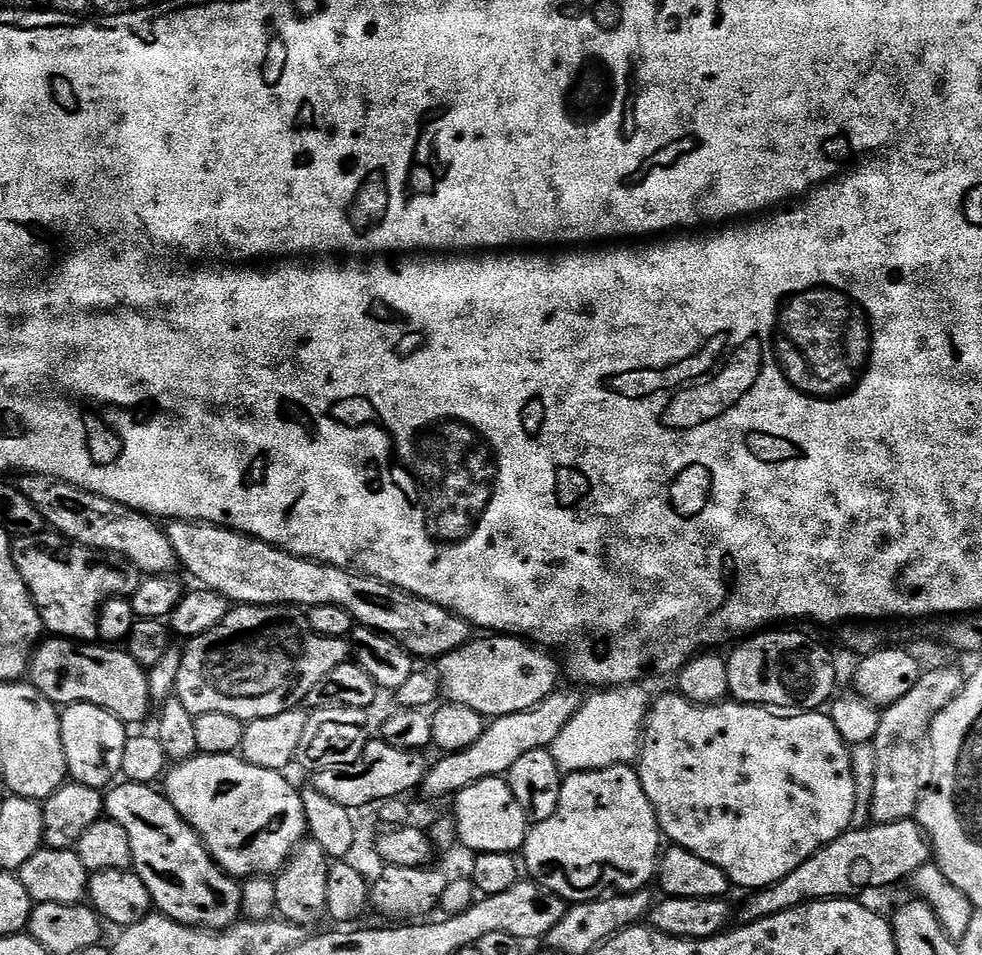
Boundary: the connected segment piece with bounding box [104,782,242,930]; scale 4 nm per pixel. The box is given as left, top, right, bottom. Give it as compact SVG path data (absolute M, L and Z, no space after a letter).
M120 782L107 789L104 811L107 819L118 822L118 826L126 830L126 838L130 838L132 868L136 876L142 878L146 890L150 890L155 911L159 915L168 916L179 924L203 926L208 930L231 926L241 919L240 884L215 864L200 835L180 817L178 810L174 810L167 796L150 784Z

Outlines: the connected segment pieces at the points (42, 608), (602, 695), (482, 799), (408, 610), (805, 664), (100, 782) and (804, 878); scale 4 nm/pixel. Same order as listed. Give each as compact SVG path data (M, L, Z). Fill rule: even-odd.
M59 534L15 537L12 557L38 610L41 625L62 640L95 641L100 634L98 618L104 602L132 597L142 579L141 573L127 560L79 547Z
M643 683L620 684L617 688L596 690L591 693L593 696L589 700L587 697L581 703L578 714L574 714L574 718L570 718L570 722L566 722L562 734L558 734L558 738L554 738L550 749L554 762L558 762L561 773L593 772L615 764L631 765L639 757L644 735L644 722L648 719L650 707L650 695L648 696L644 687Z
M491 776L482 782L474 782L474 786L466 786L454 797L456 803L456 839L472 851L519 853L524 847L530 822L526 814L522 814L522 806L514 798L507 779Z
M174 520L167 525L166 535L170 546L174 546L179 567L185 568L199 587L208 588L228 600L229 605L286 606L301 610L338 606L346 610L359 627L391 636L413 657L425 656L432 661L448 656L473 639L472 625L434 602L411 596L373 576L304 560L272 544L235 532L233 528Z
M780 630L749 635L745 644L727 653L728 696L737 704L759 704L773 710L823 709L833 699L836 688L831 654L800 632L776 631Z
M89 704L67 705L60 712L60 733L68 775L75 783L104 790L120 776L122 753L126 751L130 728L114 718L114 714Z
M913 819L870 826L862 830L849 829L834 842L820 848L786 878L751 893L742 910L741 921L752 923L815 900L849 899L861 894L867 887L891 887L902 879L909 879L924 864L929 863L931 845Z

